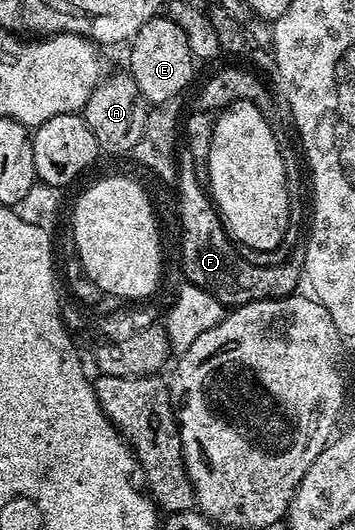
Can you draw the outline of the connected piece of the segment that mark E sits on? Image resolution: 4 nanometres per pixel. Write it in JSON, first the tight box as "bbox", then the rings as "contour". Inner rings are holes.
{"bbox":[130,17,197,105],"contour":[[[166,17],[150,19],[135,38],[130,40],[131,67],[130,75],[135,78],[137,89],[143,94],[148,104],[154,105],[169,99],[169,97],[182,96],[184,90],[191,83],[191,74],[195,71],[197,60],[191,55],[189,41],[185,33]]]}

